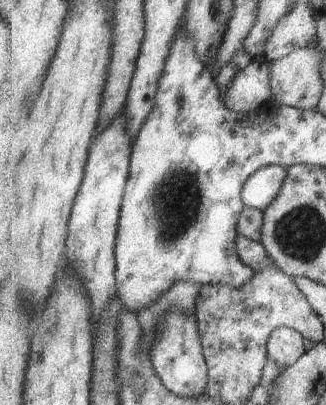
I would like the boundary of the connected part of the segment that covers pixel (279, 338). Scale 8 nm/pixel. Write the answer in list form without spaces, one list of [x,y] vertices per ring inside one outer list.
[[[286,326],[275,329],[269,339],[269,357],[282,366],[294,365],[306,352],[302,332]]]

